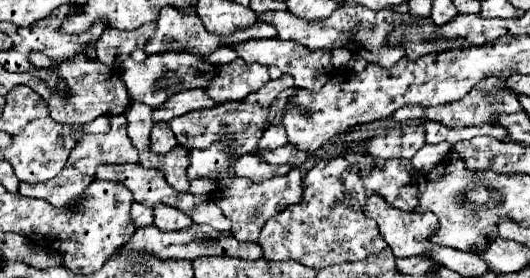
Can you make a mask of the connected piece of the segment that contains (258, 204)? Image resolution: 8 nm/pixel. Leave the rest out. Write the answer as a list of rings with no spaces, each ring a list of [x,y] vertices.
[[[292,167],[286,175],[274,177],[260,185],[254,185],[244,177],[220,179],[212,197],[216,199],[216,205],[224,211],[224,215],[232,221],[232,235],[238,241],[258,241],[260,229],[270,217],[274,217],[276,213],[284,211],[288,205],[298,203],[302,199],[302,173],[298,167]]]

